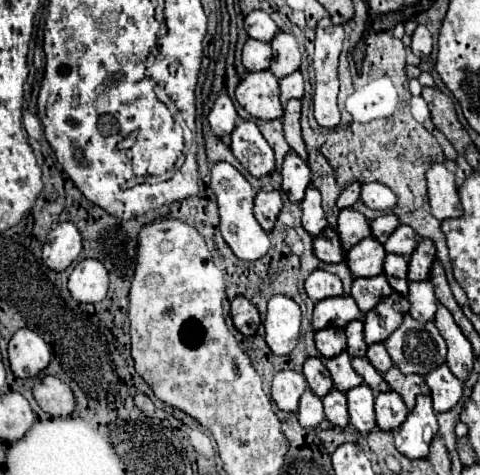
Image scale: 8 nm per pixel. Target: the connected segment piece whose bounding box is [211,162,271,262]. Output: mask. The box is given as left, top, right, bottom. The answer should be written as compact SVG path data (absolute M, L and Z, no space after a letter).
M217 162L211 168L211 188L213 188L213 192L217 196L217 202L219 202L221 234L225 238L225 242L229 244L229 248L233 250L233 254L243 262L253 262L253 260L259 260L261 256L265 256L267 250L271 248L271 240L269 240L267 232L259 226L259 222L253 214L255 190L247 182L247 178L237 168L233 168L231 164Z

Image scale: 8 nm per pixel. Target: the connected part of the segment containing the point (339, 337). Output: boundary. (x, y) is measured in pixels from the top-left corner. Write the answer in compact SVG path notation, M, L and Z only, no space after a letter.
M323 328L323 330L317 330L315 332L315 344L317 344L317 350L325 358L333 358L333 356L341 354L347 348L345 330L343 328Z

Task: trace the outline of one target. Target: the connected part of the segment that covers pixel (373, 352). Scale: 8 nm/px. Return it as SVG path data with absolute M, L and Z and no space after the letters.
M377 342L377 344L369 346L367 358L369 358L369 362L371 362L381 374L385 374L385 372L393 366L393 360L391 360L391 356L389 356L389 352L387 352L387 348L385 348L383 342Z

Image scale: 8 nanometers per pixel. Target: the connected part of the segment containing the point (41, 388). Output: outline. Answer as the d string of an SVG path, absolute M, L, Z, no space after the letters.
M45 376L35 382L33 396L37 404L51 416L69 416L75 410L75 398L71 388L55 376Z

